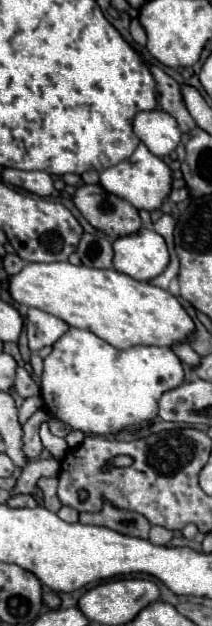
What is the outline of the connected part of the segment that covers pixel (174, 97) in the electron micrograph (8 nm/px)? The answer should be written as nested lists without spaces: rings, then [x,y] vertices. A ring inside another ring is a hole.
[[[148,63],[150,67],[150,73],[154,75],[154,81],[156,81],[156,93],[158,93],[158,105],[168,111],[180,125],[180,129],[186,133],[186,131],[192,131],[196,127],[196,121],[190,117],[188,109],[184,107],[184,101],[182,101],[182,95],[180,95],[180,89],[178,89],[178,83],[168,77],[160,67]]]

